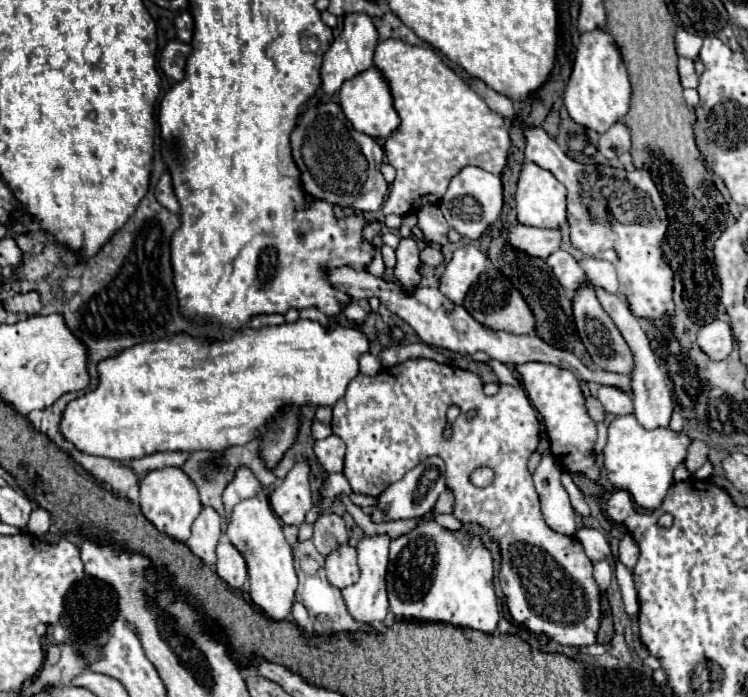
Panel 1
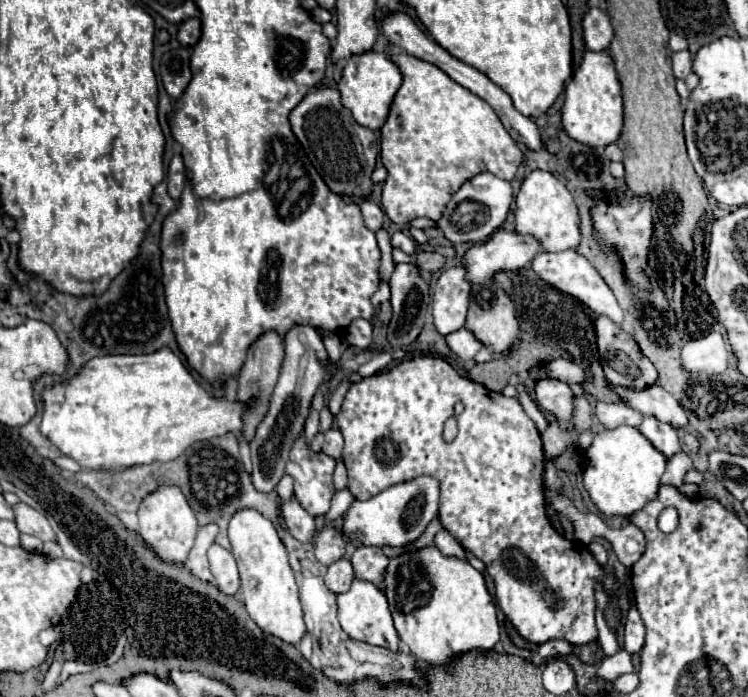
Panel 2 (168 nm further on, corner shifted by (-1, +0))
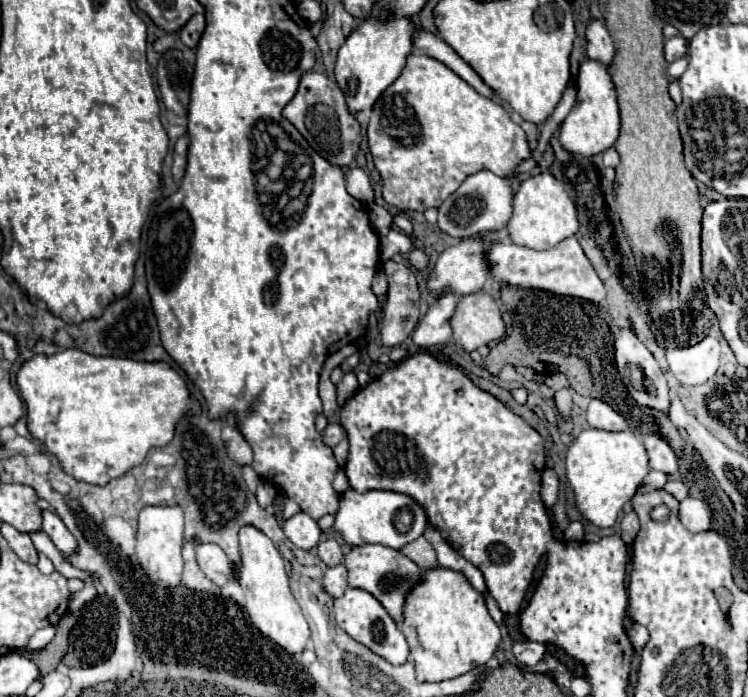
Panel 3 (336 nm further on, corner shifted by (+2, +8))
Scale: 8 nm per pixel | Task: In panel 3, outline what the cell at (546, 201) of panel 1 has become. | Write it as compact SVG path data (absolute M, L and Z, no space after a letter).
M540 173L536 177L520 183L518 193L514 195L514 213L508 223L510 239L516 245L524 245L530 249L552 249L566 237L578 231L578 215L576 205L570 201L564 185L554 179L550 173Z

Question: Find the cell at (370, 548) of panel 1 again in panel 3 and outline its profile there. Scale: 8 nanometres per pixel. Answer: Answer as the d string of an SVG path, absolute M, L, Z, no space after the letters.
M348 587L346 593L340 599L334 599L334 613L336 613L336 623L358 643L362 643L364 647L368 647L370 651L374 651L376 655L380 655L382 659L386 659L392 665L402 665L408 659L408 643L402 635L402 631L398 629L398 625L394 623L394 619L386 613L386 609L378 603L376 597L372 597L370 593L362 591L362 589L352 589Z

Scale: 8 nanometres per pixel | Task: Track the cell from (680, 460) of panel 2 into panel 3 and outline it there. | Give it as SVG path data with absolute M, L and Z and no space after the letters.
M650 471L650 473L644 477L642 485L638 487L638 493L650 493L650 491L662 489L664 483L666 483L666 475L664 475L664 473L660 473L660 471Z

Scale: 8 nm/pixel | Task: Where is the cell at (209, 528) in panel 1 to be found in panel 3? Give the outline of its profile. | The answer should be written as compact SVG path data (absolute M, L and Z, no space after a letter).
M184 541L184 549L182 549L182 557L184 557L184 573L182 573L182 585L192 589L192 591L204 591L210 593L212 591L212 583L204 577L204 573L198 569L196 565L196 557L194 557L194 543Z

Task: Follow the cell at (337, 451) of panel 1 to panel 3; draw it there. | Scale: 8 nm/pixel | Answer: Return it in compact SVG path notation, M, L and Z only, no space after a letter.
M328 423L328 427L322 431L322 439L328 447L336 447L342 441L342 437L344 437L344 433L338 423Z

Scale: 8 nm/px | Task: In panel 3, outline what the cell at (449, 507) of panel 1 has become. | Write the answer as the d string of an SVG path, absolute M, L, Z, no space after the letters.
M418 537L416 541L408 543L402 553L406 557L410 557L418 567L422 569L432 569L432 567L438 567L438 559L436 559L436 551L432 547L430 541L426 541L426 537Z

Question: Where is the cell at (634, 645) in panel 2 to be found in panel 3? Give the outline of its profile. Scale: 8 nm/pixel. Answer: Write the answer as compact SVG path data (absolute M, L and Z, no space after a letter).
M634 625L634 627L628 631L628 637L630 637L630 641L632 641L632 645L634 645L636 653L640 653L640 651L642 651L642 647L644 647L644 645L648 643L648 639L650 639L648 629L646 629L646 627L642 627L642 625Z

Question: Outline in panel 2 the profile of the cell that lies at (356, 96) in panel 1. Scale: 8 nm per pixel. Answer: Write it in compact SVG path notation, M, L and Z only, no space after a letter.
M377 51L355 55L347 61L347 65L343 69L343 77L339 81L341 103L353 113L353 119L359 125L363 125L371 131L377 131L387 121L389 107L391 107L391 101L393 101L399 85L401 85L401 73L387 55L377 53Z

